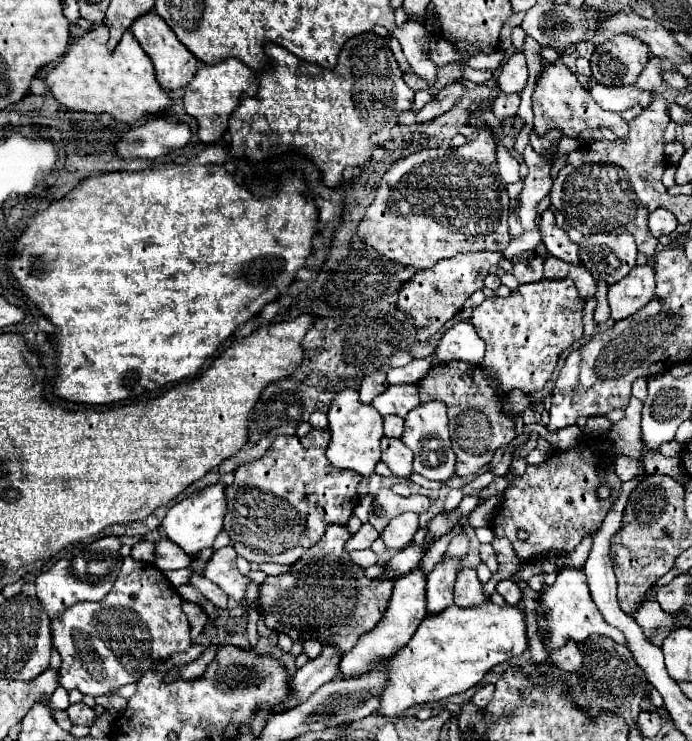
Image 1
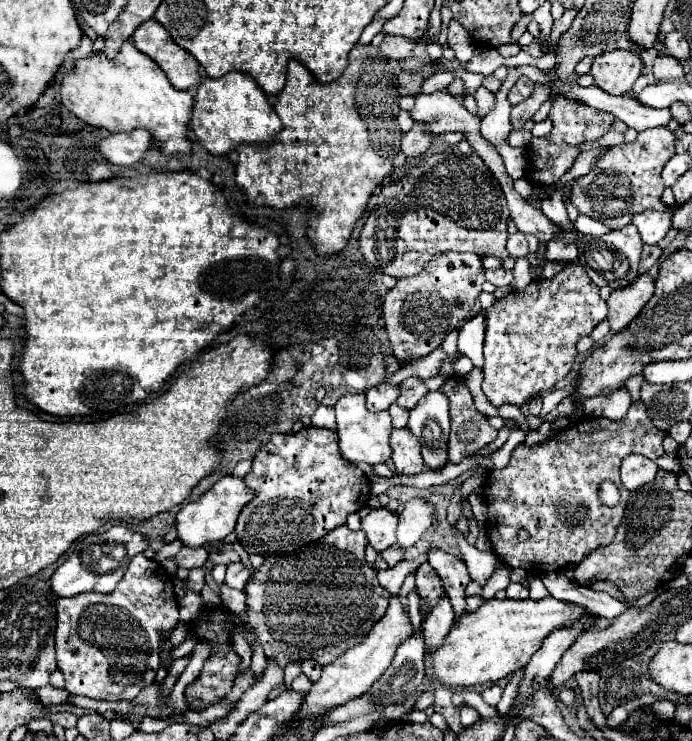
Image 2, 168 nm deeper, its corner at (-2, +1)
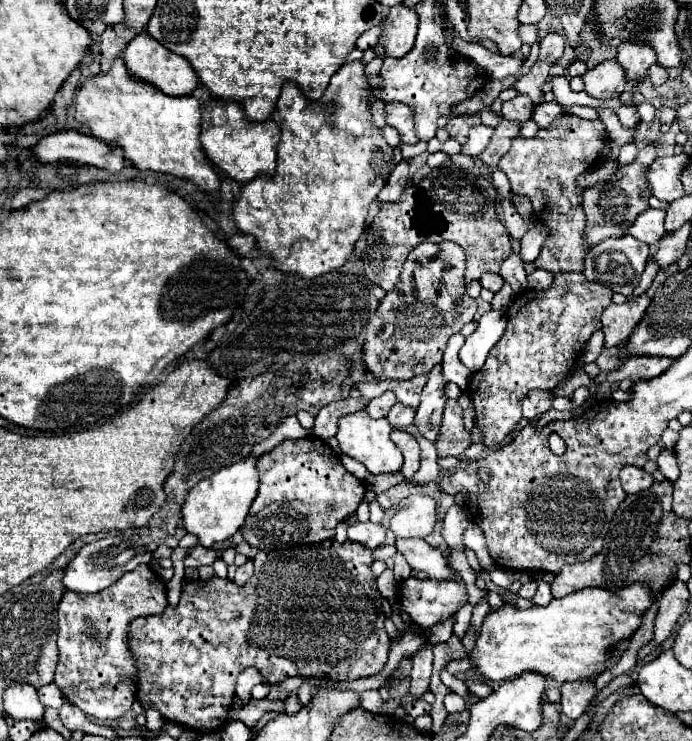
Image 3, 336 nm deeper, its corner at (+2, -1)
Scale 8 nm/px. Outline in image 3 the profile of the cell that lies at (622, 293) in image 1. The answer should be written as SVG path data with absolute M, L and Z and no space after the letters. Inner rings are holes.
M643 294L625 304L611 304L607 310L603 310L601 322L603 322L603 334L605 334L607 348L627 342L635 326L641 322L649 302L651 302L649 296Z

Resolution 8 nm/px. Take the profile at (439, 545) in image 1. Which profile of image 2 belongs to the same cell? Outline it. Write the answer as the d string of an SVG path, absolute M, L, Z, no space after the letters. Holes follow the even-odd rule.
M413 589L409 593L407 600L408 600L408 613L413 624L413 632L417 632L417 630L419 630L419 628L421 627L422 622L421 615L419 612L420 599L415 589Z

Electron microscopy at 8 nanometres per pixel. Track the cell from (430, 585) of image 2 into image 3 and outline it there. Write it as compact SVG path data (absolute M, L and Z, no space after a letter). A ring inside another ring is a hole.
M409 576L407 580L403 580L399 584L399 598L397 604L399 608L411 618L411 622L419 628L431 628L439 622L445 622L449 616L453 616L461 606L465 606L469 600L467 590L463 580L455 580L455 582L439 582L439 580L417 580L413 576Z

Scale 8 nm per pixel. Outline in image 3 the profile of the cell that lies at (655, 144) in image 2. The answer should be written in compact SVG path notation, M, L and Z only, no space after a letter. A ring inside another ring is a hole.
M647 144L643 150L639 150L637 158L629 166L619 166L617 174L609 182L601 182L597 186L591 186L583 194L583 206L587 214L587 230L585 238L591 244L599 244L607 238L621 238L627 234L627 226L635 222L635 218L649 208L649 196L651 188L647 182L647 166L657 158L657 146Z

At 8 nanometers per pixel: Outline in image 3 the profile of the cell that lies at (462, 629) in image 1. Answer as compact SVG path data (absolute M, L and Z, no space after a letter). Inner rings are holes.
M635 582L635 586L627 586L616 592L609 592L603 588L579 590L575 594L569 594L567 598L551 600L549 606L533 606L527 610L517 610L505 604L503 608L493 610L485 616L481 636L475 642L475 648L469 656L475 658L475 670L487 680L495 682L517 678L525 672L543 674L559 684L595 678L607 668L607 660L611 656L613 646L621 640L629 640L635 634L635 630L641 626L643 614L651 608L653 602L657 602L657 596L651 594L647 586Z

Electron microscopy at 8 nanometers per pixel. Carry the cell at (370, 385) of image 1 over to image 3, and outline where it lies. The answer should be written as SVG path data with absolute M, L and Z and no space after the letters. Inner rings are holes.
M385 392L383 396L373 398L373 400L367 404L367 414L369 414L371 418L385 418L385 416L389 414L389 410L393 408L393 404L395 404L395 402L397 402L395 394Z

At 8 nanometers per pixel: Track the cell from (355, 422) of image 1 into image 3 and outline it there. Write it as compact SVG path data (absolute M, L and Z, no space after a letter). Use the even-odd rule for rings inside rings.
M355 412L349 416L343 416L339 420L339 432L337 432L337 440L341 444L341 452L345 452L347 456L355 458L357 462L365 464L365 468L371 474L397 474L401 472L403 466L403 454L401 450L391 442L391 424L387 422L387 418L381 420L373 420L367 412Z

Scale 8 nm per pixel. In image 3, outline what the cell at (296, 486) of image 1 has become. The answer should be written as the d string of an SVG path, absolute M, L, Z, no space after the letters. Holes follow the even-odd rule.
M301 438L301 440L285 440L275 446L271 452L263 454L257 460L259 470L259 494L251 506L251 514L247 514L247 522L241 526L243 538L259 550L279 550L291 548L299 544L315 544L323 540L331 540L335 536L335 526L347 516L355 514L357 506L363 502L367 492L367 484L357 476L349 474L341 460L319 442L319 438Z

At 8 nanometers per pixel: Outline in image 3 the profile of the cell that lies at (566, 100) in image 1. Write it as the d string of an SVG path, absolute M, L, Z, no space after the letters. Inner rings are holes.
M561 114L559 118L555 118L549 124L549 128L539 130L535 138L527 140L527 138L517 136L511 144L511 150L499 160L497 168L507 174L513 192L527 196L533 204L535 218L549 228L549 238L545 240L539 258L533 262L535 268L549 270L553 274L557 274L557 272L583 272L585 254L587 254L587 248L591 248L591 244L585 240L585 212L581 206L585 188L577 184L577 176L597 164L597 160L601 156L599 152L603 150L603 140L605 140L603 136L605 136L605 126L601 120L583 120L577 116Z

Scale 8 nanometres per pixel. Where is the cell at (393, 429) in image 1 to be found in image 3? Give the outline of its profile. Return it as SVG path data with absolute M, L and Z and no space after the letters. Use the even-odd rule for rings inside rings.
M395 404L387 416L389 424L391 426L399 426L399 428L405 428L409 424L413 424L413 418L415 418L415 408L411 406L403 406L403 404Z

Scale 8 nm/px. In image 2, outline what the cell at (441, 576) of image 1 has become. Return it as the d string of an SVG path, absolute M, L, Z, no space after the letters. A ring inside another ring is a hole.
M443 594L443 600L439 604L435 604L435 608L431 608L427 620L425 620L425 644L427 644L427 652L435 650L443 638L447 636L451 624L453 624L455 612L451 608L449 598Z

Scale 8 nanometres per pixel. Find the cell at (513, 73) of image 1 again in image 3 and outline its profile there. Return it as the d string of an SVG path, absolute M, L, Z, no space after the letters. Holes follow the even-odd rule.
M517 96L503 104L503 118L513 120L519 126L523 126L531 118L531 112L533 112L533 104L527 96Z

